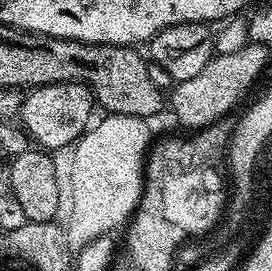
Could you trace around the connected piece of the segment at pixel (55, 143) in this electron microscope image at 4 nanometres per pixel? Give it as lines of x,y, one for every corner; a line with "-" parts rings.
44,84
42,88
32,89
28,95
21,102
19,124
34,145
45,150
65,148
68,144
69,148
76,145
90,127
89,119
93,116
93,108
95,109
95,97
86,84

